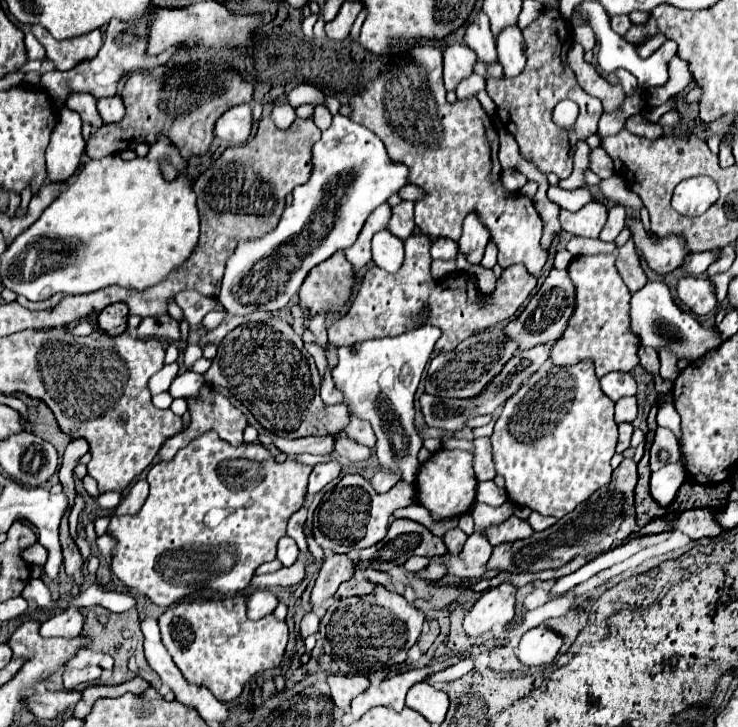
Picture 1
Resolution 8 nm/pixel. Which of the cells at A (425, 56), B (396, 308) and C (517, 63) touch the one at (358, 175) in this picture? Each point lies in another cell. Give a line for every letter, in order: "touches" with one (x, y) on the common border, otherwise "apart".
A: touches (384, 146)
B: apart
C: apart

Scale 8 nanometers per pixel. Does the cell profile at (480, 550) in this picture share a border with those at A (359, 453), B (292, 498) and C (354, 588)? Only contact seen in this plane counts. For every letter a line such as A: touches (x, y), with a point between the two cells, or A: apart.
A: apart
B: apart
C: apart

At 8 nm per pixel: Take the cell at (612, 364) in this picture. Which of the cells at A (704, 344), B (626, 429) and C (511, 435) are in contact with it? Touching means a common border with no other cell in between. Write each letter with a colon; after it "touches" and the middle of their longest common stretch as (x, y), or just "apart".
A: touches (629, 322)
B: apart
C: touches (576, 363)

